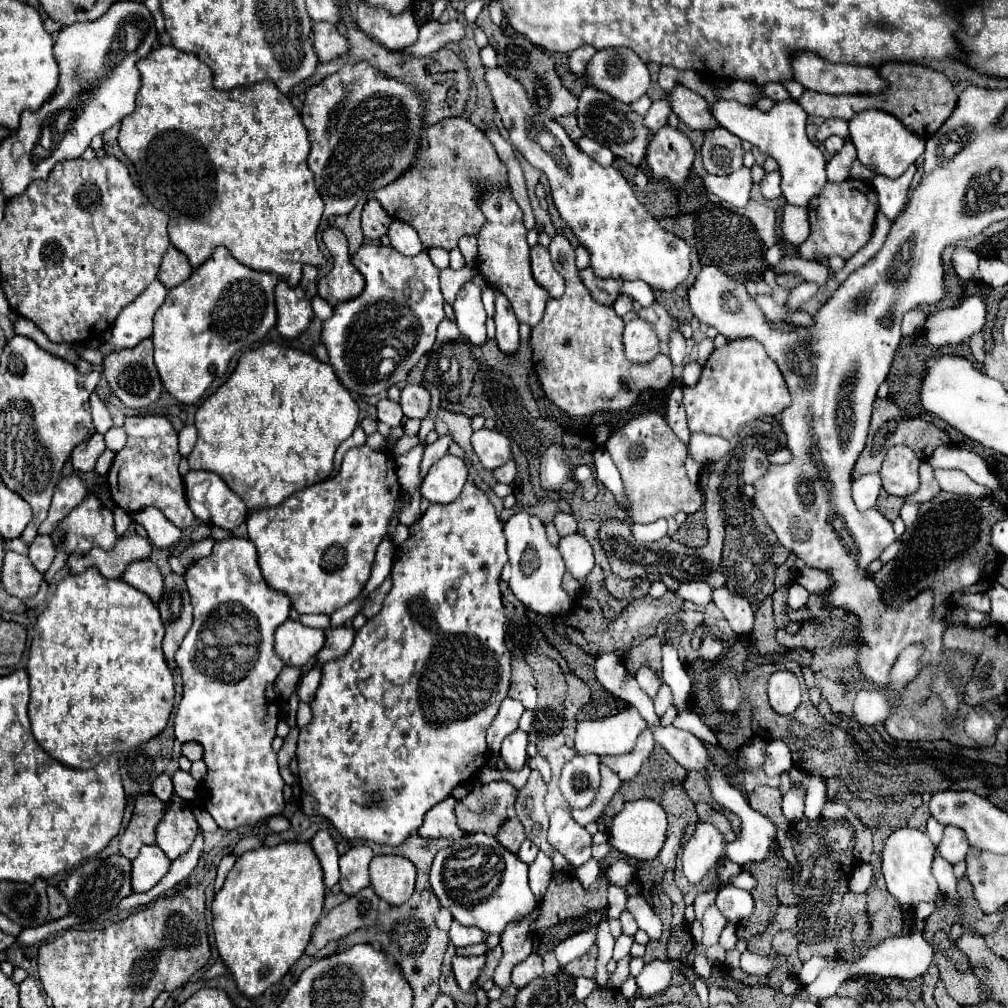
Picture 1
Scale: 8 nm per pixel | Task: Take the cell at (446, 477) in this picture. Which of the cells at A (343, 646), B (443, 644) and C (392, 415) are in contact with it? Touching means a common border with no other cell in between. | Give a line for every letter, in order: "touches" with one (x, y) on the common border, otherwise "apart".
A: apart
B: touches (454, 499)
C: apart

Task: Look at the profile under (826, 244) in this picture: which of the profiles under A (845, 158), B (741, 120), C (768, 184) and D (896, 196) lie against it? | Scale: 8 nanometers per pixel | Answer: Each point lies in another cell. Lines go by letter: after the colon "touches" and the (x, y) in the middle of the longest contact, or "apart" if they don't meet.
A: touches (838, 182)
B: touches (818, 193)
C: apart
D: touches (876, 195)

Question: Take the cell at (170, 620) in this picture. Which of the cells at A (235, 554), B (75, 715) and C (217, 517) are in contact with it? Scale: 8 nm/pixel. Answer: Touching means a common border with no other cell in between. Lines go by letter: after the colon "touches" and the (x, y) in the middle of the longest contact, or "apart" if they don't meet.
A: touches (192, 619)
B: touches (163, 637)
C: apart

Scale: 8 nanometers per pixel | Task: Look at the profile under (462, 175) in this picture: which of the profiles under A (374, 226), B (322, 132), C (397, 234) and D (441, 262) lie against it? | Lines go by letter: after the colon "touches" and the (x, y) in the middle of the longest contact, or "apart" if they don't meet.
A: touches (382, 207)
B: touches (409, 166)
C: touches (414, 228)
D: touches (438, 247)

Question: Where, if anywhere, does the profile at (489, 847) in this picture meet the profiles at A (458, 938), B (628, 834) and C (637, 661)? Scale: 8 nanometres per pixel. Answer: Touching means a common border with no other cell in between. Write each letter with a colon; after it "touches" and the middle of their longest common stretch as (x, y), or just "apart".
A: touches (470, 925)
B: apart
C: apart

